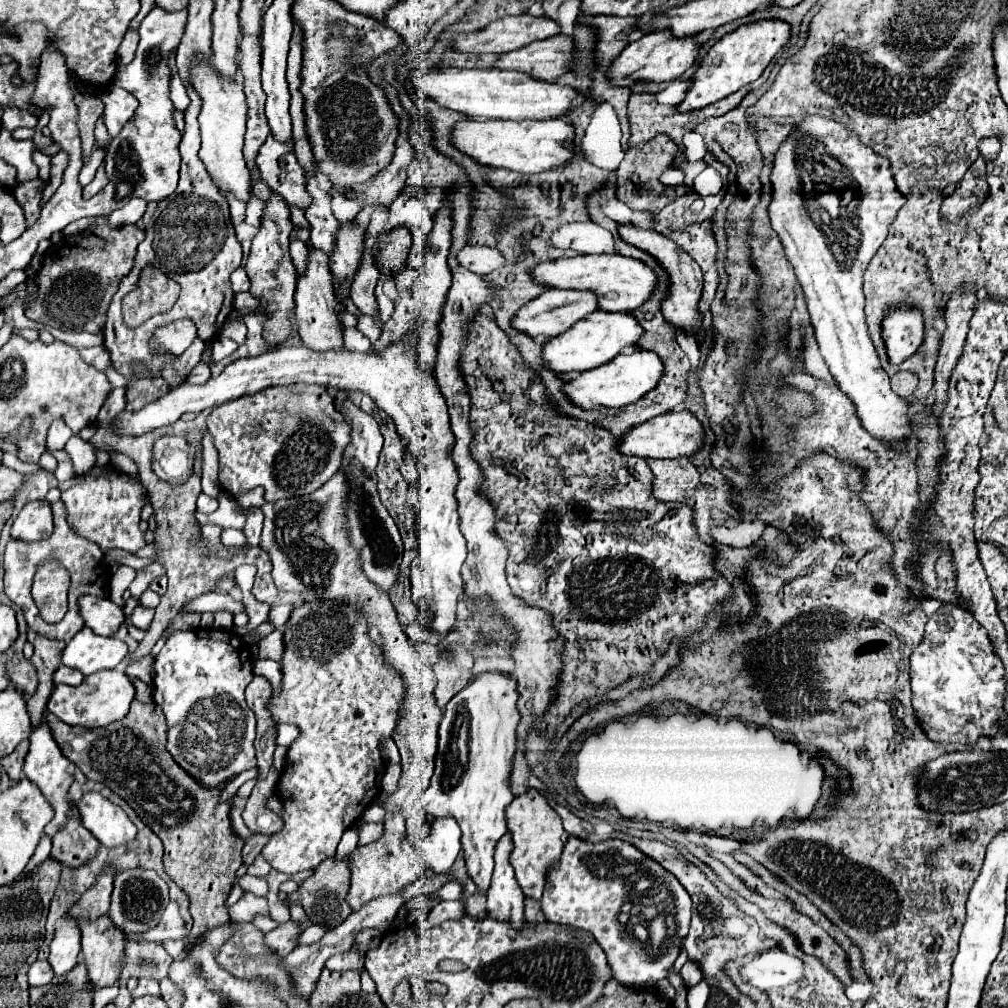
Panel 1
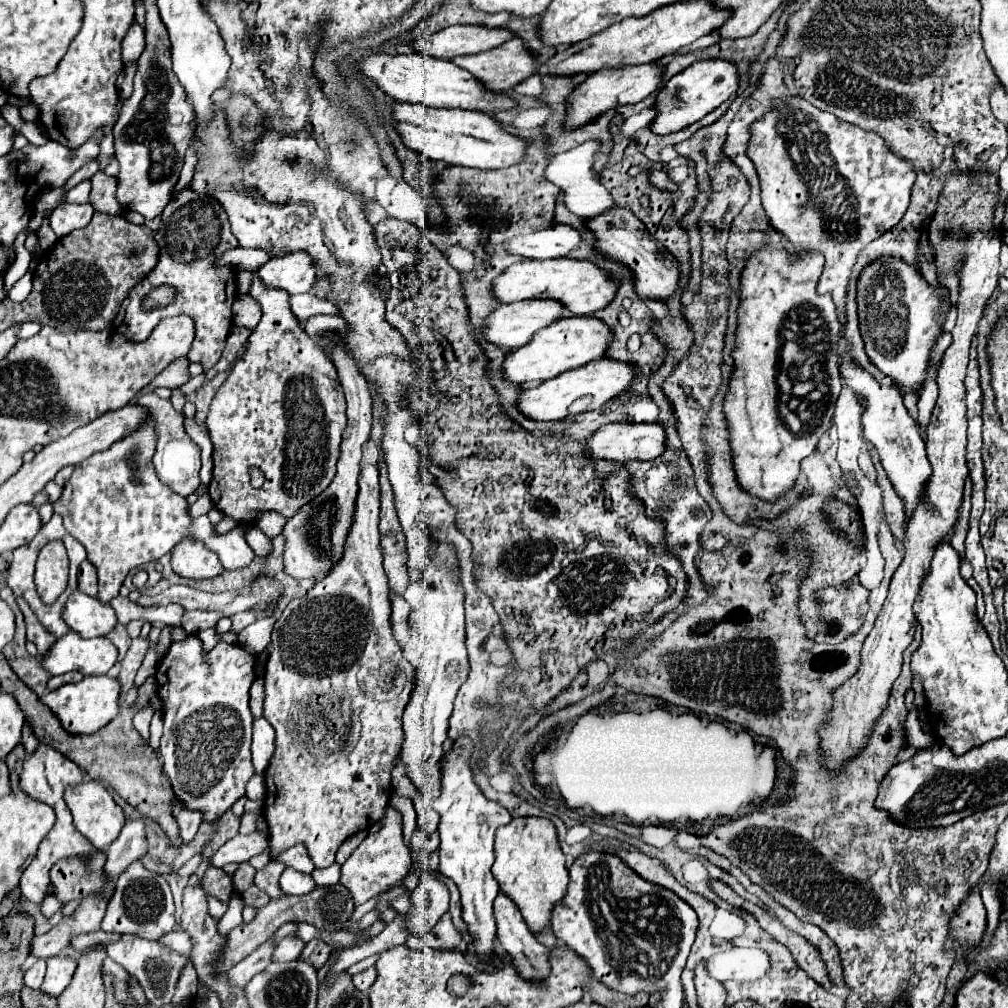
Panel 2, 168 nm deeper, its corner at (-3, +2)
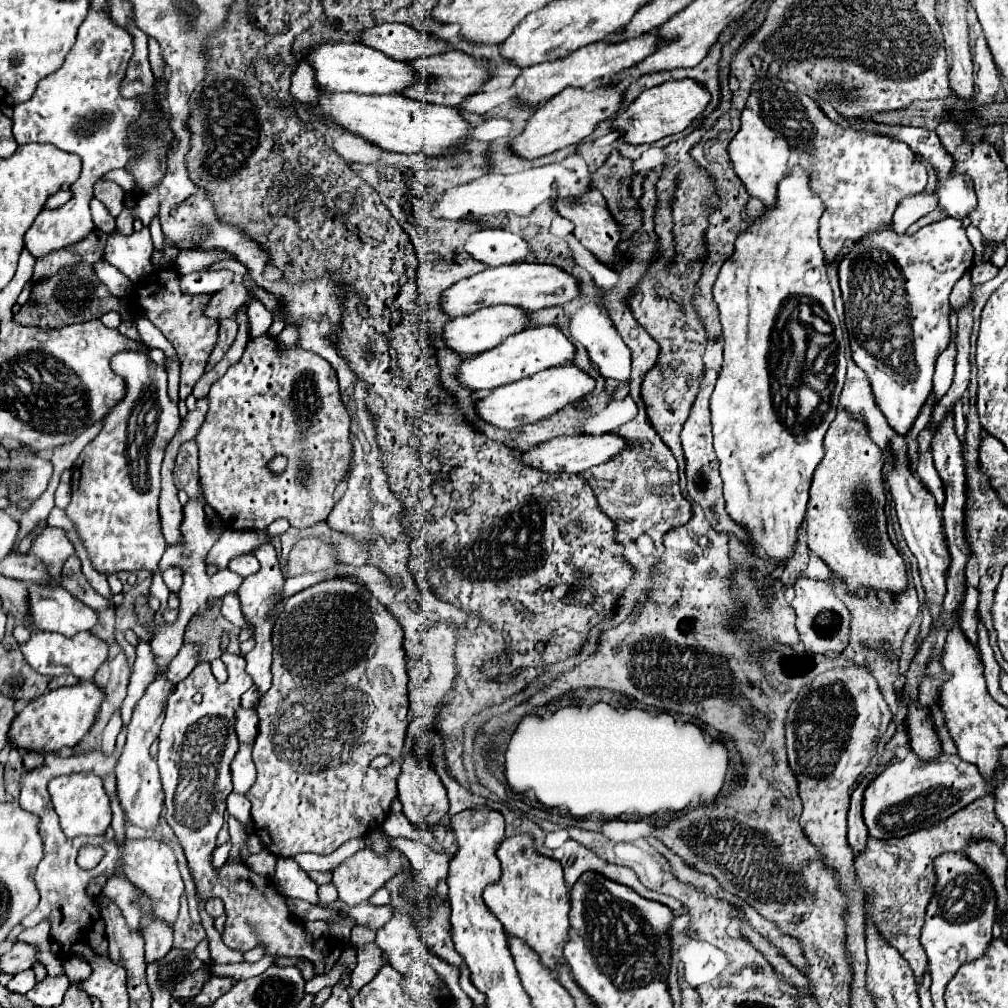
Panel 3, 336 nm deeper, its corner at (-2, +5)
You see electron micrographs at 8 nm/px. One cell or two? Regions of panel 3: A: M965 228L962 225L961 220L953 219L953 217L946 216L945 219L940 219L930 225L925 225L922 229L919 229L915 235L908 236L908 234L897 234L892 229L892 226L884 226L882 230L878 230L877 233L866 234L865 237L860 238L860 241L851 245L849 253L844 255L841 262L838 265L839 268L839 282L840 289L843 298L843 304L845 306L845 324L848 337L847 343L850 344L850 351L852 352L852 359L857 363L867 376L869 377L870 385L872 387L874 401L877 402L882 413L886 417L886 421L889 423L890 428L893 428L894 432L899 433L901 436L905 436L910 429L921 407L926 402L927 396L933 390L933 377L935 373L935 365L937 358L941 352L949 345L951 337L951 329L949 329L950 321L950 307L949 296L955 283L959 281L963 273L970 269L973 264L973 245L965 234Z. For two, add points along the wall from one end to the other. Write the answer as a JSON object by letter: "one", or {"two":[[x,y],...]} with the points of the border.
{"A":"one"}

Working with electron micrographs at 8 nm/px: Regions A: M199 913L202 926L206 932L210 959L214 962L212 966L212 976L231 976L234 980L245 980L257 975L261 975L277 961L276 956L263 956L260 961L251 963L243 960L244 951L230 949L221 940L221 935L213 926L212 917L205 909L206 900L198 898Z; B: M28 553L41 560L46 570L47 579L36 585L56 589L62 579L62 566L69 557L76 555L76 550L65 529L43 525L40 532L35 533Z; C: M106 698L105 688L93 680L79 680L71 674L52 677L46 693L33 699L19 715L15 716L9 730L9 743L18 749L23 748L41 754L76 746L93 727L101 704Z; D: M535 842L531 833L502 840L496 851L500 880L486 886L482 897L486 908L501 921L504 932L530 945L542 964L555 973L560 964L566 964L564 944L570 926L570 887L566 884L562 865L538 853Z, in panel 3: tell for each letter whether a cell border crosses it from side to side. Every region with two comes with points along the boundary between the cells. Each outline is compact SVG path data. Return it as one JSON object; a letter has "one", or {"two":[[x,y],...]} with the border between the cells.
{"A":{"two":[[243,960],[236,963],[217,963],[215,965]]},"B":"one","C":{"two":[[80,680],[72,685],[59,686],[48,690]]},"D":"one"}

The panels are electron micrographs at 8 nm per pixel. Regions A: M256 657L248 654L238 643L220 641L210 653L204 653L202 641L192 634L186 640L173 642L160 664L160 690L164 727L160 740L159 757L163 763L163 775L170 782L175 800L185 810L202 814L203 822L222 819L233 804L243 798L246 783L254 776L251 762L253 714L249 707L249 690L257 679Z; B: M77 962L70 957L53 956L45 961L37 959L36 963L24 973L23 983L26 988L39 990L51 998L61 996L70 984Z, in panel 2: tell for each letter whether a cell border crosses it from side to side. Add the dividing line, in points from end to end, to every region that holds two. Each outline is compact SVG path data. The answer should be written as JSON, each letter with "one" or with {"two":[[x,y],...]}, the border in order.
{"A":"one","B":{"two":[[47,961],[43,975],[39,989]]}}

